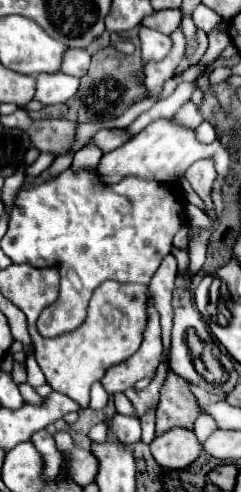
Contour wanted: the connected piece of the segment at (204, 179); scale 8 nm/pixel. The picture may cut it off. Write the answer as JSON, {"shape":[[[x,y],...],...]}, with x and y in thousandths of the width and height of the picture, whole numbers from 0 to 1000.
{"shape":[[[846,321],[846,325],[822,325],[813,333],[797,333],[780,346],[772,346],[772,366],[797,374],[797,382],[830,394],[830,402],[855,411],[863,419],[863,439],[888,447],[888,455],[905,455],[905,443],[896,443],[896,431],[888,431],[888,415],[880,415],[880,402],[871,402],[871,390],[880,390],[880,374],[896,366],[896,341],[888,341],[888,325],[880,321]]]}

